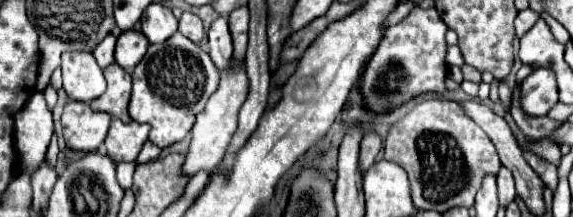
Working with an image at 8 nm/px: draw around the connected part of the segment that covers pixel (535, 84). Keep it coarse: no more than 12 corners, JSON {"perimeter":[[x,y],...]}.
{"perimeter":[[533,71],[521,83],[521,109],[545,117],[557,101],[551,71]]}

